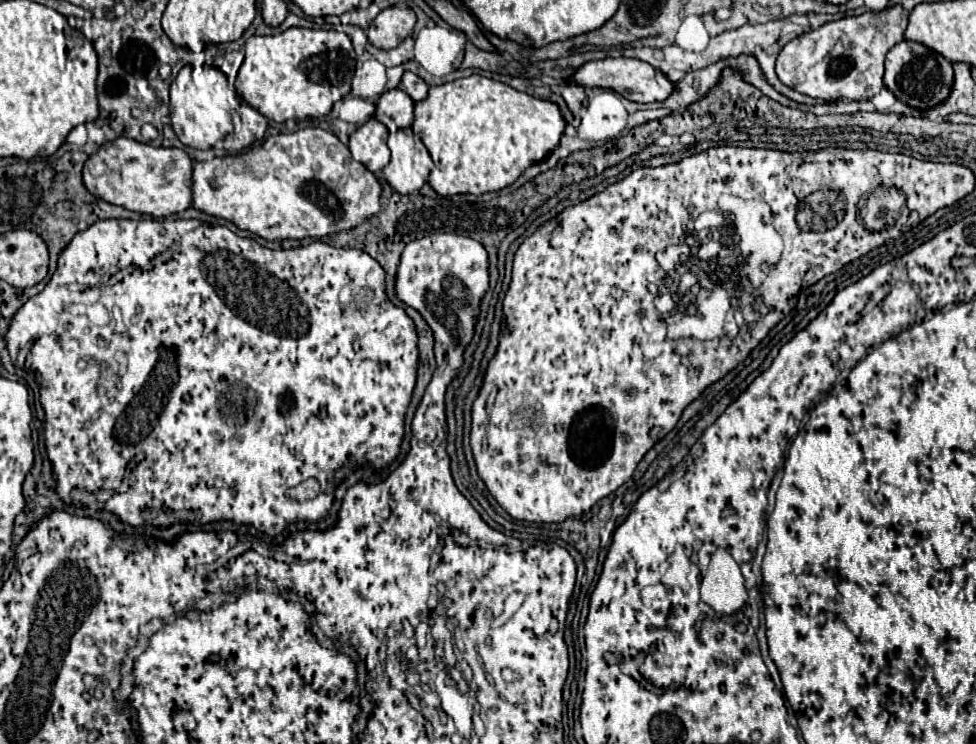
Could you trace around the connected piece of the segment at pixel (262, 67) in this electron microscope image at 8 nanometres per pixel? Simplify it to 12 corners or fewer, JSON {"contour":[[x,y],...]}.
{"contour":[[336,30],[250,36],[235,88],[274,122],[326,116],[356,56]]}

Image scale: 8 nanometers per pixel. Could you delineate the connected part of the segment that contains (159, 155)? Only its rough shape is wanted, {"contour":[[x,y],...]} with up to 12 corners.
{"contour":[[126,136],[82,168],[84,188],[136,214],[192,204],[192,160]]}

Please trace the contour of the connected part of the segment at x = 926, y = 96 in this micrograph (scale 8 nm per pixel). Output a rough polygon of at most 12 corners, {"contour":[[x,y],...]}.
{"contour":[[910,40],[886,54],[884,84],[912,108],[950,94],[952,64]]}

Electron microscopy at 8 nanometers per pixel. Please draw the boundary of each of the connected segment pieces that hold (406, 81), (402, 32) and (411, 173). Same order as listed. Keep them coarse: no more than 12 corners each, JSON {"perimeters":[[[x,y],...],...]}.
{"perimeters":[[[404,72],[400,88],[414,102],[424,100],[428,84],[412,72]],[[408,6],[382,10],[368,40],[382,50],[412,34],[416,14]],[[412,128],[390,134],[382,170],[398,194],[418,192],[434,168]]]}

